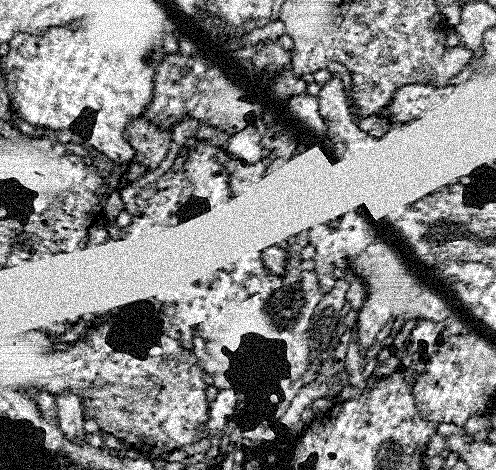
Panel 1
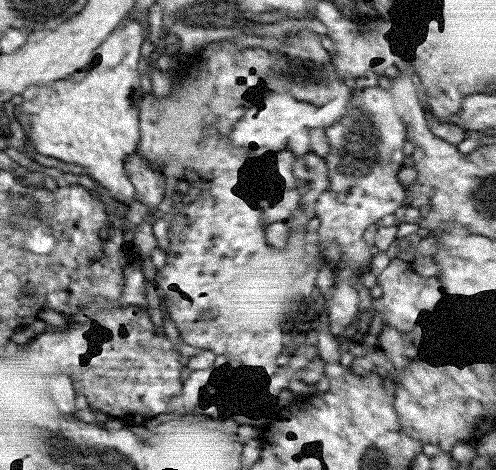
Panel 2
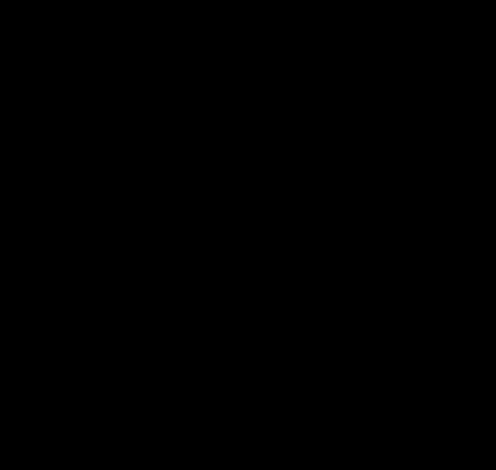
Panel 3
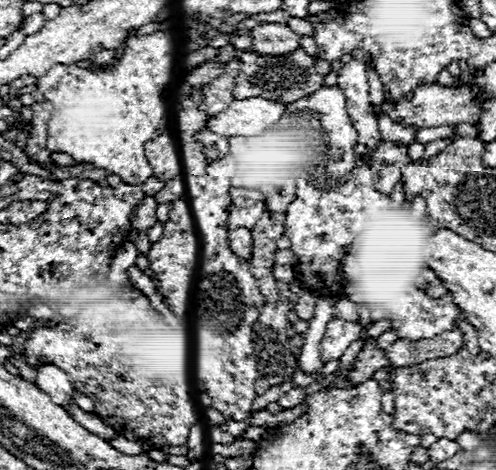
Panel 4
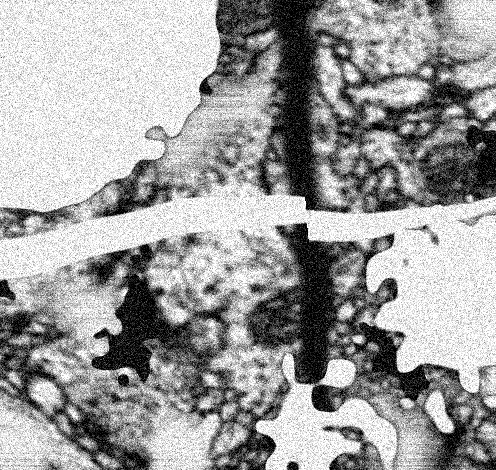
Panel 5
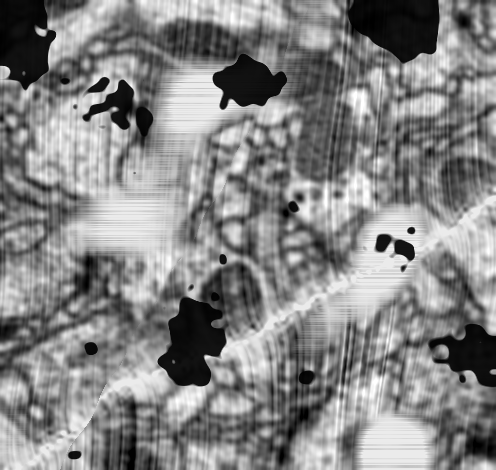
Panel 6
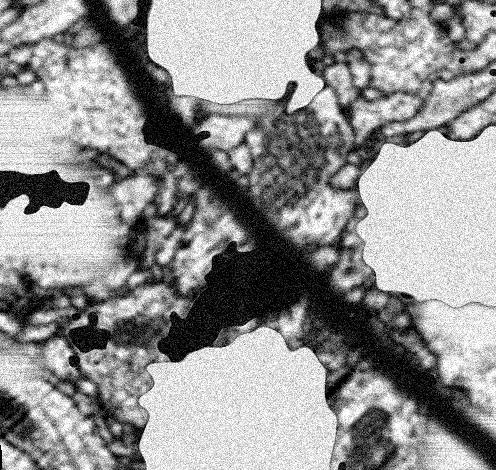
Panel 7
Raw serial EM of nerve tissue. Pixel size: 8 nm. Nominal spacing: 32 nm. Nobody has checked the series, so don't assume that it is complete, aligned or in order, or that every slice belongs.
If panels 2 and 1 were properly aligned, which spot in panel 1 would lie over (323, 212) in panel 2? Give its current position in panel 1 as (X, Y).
(316, 240)

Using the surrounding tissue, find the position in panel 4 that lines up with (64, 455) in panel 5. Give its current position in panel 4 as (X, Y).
(77, 441)

